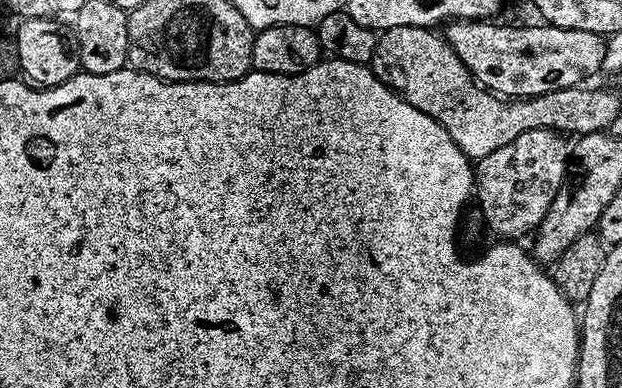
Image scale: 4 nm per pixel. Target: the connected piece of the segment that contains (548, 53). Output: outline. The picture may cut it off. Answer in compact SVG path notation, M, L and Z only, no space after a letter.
M493 19L484 21L451 21L444 26L445 42L459 55L459 59L473 76L473 80L482 89L506 99L524 99L538 97L547 91L575 89L586 84L588 77L593 77L605 61L606 38L595 31L575 31L567 27L555 27L548 23L537 25L496 25Z

